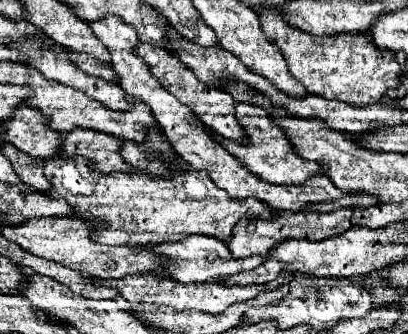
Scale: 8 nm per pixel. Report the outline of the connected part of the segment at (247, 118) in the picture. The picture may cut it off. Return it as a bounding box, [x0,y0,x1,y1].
[211,103,323,185]

